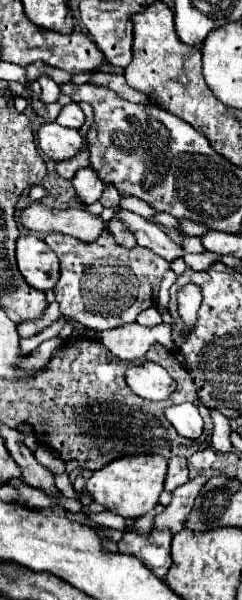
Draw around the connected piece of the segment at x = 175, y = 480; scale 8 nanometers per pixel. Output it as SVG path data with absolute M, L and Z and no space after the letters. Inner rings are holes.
M172 457L168 461L168 475L166 475L164 489L172 493L176 487L184 485L186 481L188 481L188 465L186 465L186 459L184 457Z

